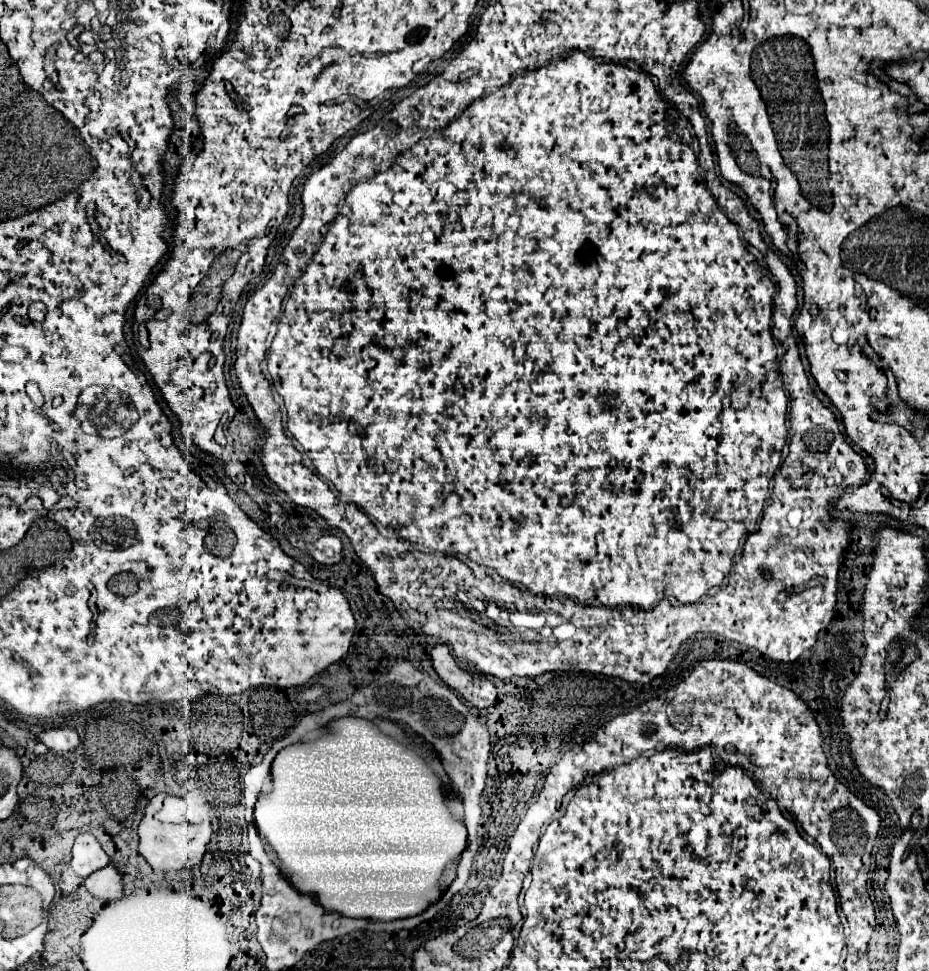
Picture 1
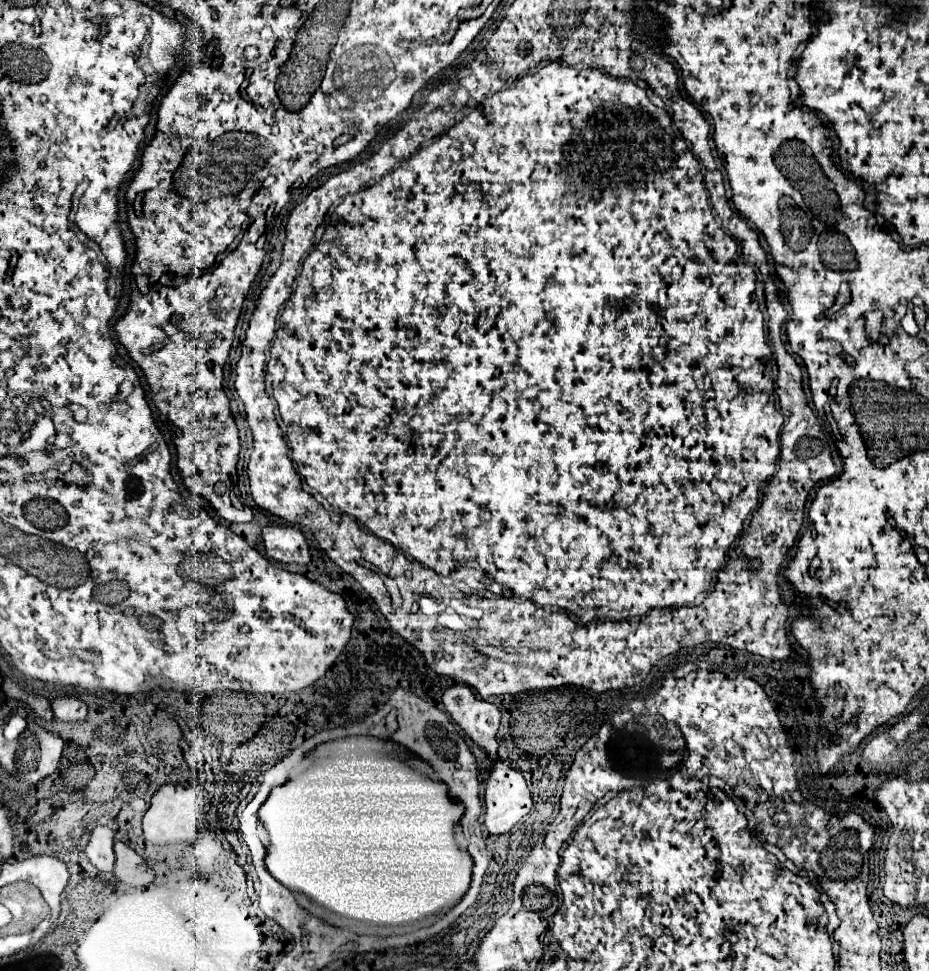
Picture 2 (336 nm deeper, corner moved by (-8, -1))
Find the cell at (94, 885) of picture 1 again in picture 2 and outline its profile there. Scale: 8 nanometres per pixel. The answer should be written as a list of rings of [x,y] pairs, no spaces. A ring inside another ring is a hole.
[[[116,841],[114,851],[116,851],[114,875],[118,881],[130,887],[144,887],[154,881],[154,871],[148,869],[144,859],[134,849],[130,849],[122,841]]]

